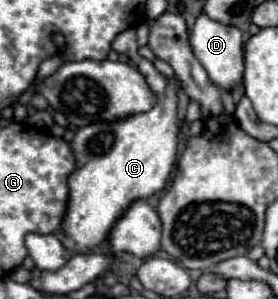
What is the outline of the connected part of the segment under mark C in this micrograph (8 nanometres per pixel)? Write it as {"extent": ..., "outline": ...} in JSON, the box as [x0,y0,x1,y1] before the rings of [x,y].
{"extent":[63,28,181,252],"outline":[[[135,28],[121,32],[112,43],[112,49],[127,56],[139,68],[157,102],[149,112],[131,114],[127,118],[113,122],[83,126],[71,140],[71,148],[77,158],[77,168],[69,176],[71,194],[69,194],[69,210],[63,222],[65,234],[63,244],[67,246],[67,250],[75,252],[97,252],[97,250],[107,252],[103,244],[107,242],[107,234],[115,224],[115,220],[125,212],[125,208],[131,202],[139,198],[149,198],[167,184],[177,156],[179,144],[177,94],[181,90],[181,82],[177,78],[171,80],[165,78],[155,70],[155,66],[149,60],[137,54]]]}

